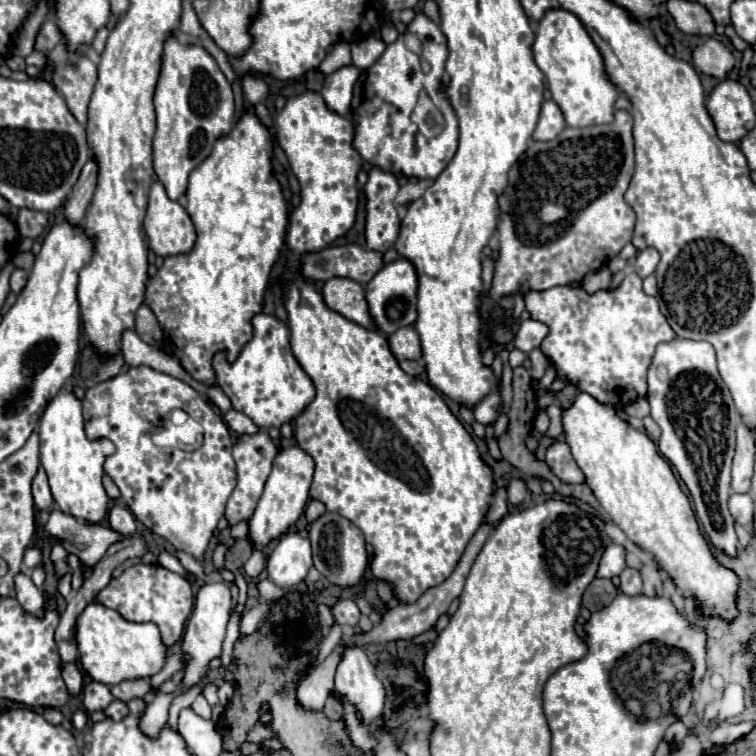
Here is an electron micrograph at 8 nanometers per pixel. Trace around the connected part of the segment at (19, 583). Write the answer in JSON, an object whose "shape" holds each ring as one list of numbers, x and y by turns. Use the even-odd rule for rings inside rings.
{"shape":[[17,572,15,574,15,598,19,600,19,604,23,606,23,610,27,610,29,614,35,614,35,616,43,614,45,596,31,582,31,578,25,572]]}

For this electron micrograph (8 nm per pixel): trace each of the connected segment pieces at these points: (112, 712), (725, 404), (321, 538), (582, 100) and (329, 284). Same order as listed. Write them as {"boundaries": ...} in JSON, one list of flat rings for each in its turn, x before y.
{"boundaries":[[[113,700,111,706,107,706,105,714,107,714,111,720,119,722,119,720,123,720,123,718,129,714,129,708,127,708,127,704,121,702,121,700]],[[685,338,659,344,649,368,647,400,651,404,651,418,661,428,659,452,675,466,689,488,705,536,715,548,735,556,737,536,727,500,731,496,731,460,735,452,739,412,735,410,733,398,717,372,713,346,703,340,695,342]],[[325,512,319,520,315,520,309,528,309,540,313,548,313,566,319,570,319,574,335,586,349,588,361,582,367,566,369,566,369,554,365,548,365,536,363,532,351,524,347,518,335,512]],[[549,10,537,22,533,54,539,70,547,78,553,100,565,116,567,126,587,128,591,124,611,122,613,104,621,92,609,82,603,68,603,58,575,14,567,10]],[[329,278,323,284,321,294,323,294,323,302,331,310,339,312,347,320,361,324,363,328,375,330,375,324,367,310,367,302,365,302,361,284,357,284,355,280,349,280,349,278]]]}

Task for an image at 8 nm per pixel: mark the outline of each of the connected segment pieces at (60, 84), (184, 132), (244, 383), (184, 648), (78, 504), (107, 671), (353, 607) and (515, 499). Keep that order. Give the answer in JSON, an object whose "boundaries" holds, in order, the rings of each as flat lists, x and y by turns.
{"boundaries":[[[81,56,75,64,53,70,53,86,63,94,71,114,85,126,87,106,97,82,97,66,89,56]],[[175,36,165,42,161,78,155,90,155,112,157,132,153,138,153,168,167,196,179,200,187,190,191,170,211,154,215,140,231,130,235,116,231,84,205,48,181,44]],[[259,312,253,316,251,320,253,324,253,338,241,348,239,356,229,362,225,352,217,352,213,356,213,368,215,368,215,380,219,384,219,388,229,396,231,404,235,410,247,414,259,428,281,428,281,424,295,420,315,398,315,386,311,382,311,378,307,376,307,372,301,368,301,364,297,362,297,358,291,352,289,346,289,326,287,322,279,320,273,314,265,314]],[[211,582,201,586,201,590,197,592,197,602,195,602,195,610,187,622,183,640,181,640,181,654,183,654,183,680,181,686,183,688,193,688,195,684,199,684,201,680,205,680,207,670,209,670,209,662,213,658,221,656,221,644,225,638,225,628,229,622,229,610,231,610,231,592,225,584,221,582]],[[65,386,47,406,47,410,41,416,39,424,39,458,41,466,45,468,49,476,49,486,53,500,57,506,79,520,97,524,105,518,109,508,109,498,105,494,105,488,101,484,103,478,103,462,109,450,113,450,111,442,95,440,91,442,85,436,83,428,83,416,81,416,81,400,71,392,71,386]],[[99,602,89,604,77,618,77,644,85,672,93,680,107,686,115,686,123,680,153,676,165,666,167,658,167,646,163,644,159,628,153,622,129,622,119,612]],[[339,600,339,602,333,606,333,616,335,616,335,620,337,620,341,626,353,628,353,626,357,626,361,612,359,612,359,608,357,608,357,604,355,604,353,600]],[[513,478,507,489,508,502,512,505,519,505,528,495,526,484,517,478]]]}

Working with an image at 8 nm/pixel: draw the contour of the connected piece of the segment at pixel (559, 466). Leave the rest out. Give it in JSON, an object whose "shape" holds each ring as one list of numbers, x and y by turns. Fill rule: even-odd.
{"shape":[[553,442,547,448,545,462,551,468,551,472,565,484,585,484,585,474,577,466,577,462,571,456,571,448,567,442]]}

